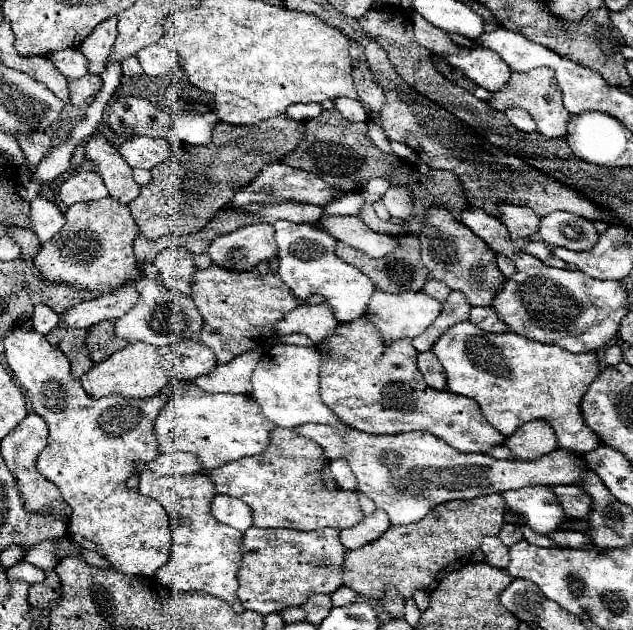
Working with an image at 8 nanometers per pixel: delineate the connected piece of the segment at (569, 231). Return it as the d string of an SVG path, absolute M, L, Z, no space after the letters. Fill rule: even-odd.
M556 211L540 219L540 237L548 245L560 245L572 251L586 251L598 241L598 231L594 225L578 215Z

